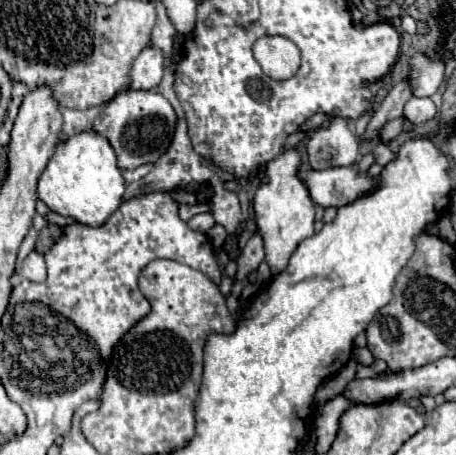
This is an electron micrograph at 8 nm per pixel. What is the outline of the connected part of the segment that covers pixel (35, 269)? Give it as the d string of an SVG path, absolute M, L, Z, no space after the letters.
M31 252L21 268L21 276L31 280L31 282L43 282L45 280L45 260L43 254L39 252Z

